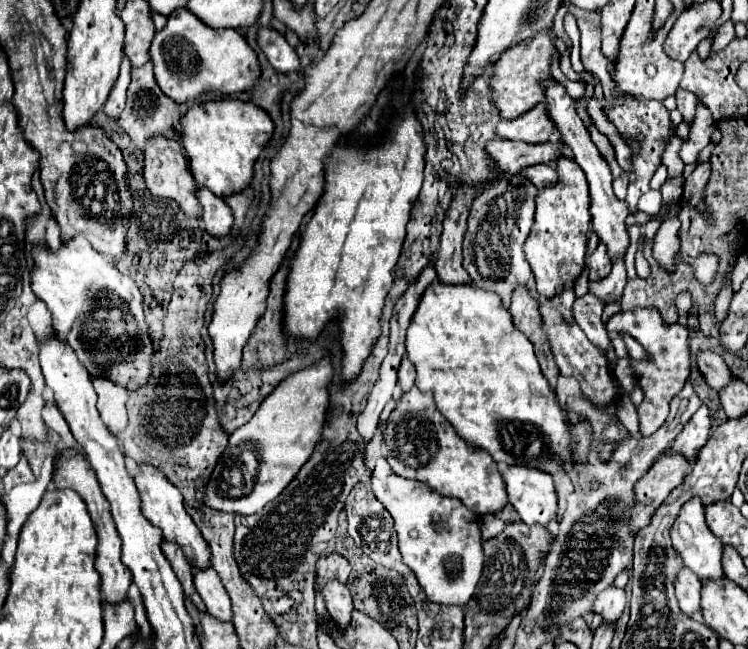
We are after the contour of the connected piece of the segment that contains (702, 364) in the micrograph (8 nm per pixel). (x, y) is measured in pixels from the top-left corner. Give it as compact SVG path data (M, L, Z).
M708 349L698 351L696 353L696 367L700 369L706 385L712 387L714 391L720 391L722 387L726 387L732 381L730 369L722 361L722 357L714 351L708 351Z

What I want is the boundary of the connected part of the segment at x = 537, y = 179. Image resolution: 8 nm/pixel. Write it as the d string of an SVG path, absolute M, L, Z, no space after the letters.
M542 163L542 165L530 165L530 167L522 169L520 175L522 175L526 181L530 181L534 187L538 187L538 189L550 187L550 185L554 185L554 181L556 181L554 169L552 169L550 165L544 165L544 163Z

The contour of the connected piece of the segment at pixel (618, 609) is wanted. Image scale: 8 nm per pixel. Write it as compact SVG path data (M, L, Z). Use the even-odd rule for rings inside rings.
M610 585L606 591L602 591L596 597L592 611L602 617L602 623L612 625L612 623L616 623L620 619L624 607L626 607L626 593L624 593L624 589L618 589L618 587Z

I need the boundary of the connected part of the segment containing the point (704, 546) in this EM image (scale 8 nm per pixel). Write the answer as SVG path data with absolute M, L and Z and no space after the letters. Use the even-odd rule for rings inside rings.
M692 497L690 501L686 501L678 519L672 525L670 537L672 537L674 549L680 553L684 565L688 569L692 569L700 579L718 579L724 575L724 571L722 571L722 541L718 541L718 537L714 537L714 533L710 533L710 529L706 527L704 505L702 505L700 497Z

